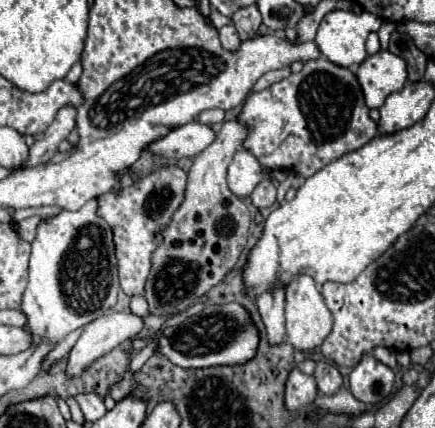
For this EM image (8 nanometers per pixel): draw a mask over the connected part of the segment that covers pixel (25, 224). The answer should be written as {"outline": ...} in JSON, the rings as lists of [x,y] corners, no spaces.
{"outline":[[[33,216],[33,218],[17,222],[17,232],[21,234],[21,238],[27,242],[33,242],[35,232],[37,232],[37,224],[41,224],[41,220],[47,220],[47,216]]]}

